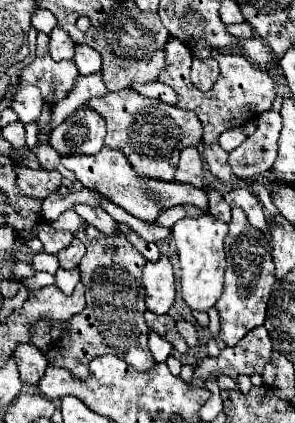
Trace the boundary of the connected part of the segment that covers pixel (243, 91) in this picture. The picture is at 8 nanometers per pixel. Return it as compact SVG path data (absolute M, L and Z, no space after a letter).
M170 37L168 45L166 45L166 69L160 73L158 81L170 85L176 93L178 93L178 105L182 109L192 109L198 119L202 121L204 127L204 157L208 161L210 171L222 179L222 181L232 181L234 173L230 169L228 163L228 153L220 147L218 138L222 131L232 129L232 127L240 127L244 123L248 123L250 119L256 119L260 113L268 111L272 107L272 101L276 99L276 91L272 85L272 79L268 77L266 71L258 69L252 61L248 61L244 55L236 55L236 53L214 53L214 57L220 63L220 77L216 81L216 87L212 87L210 91L198 91L194 89L192 81L188 81L188 71L184 69L184 63L192 63L192 55L190 49L186 45L182 45L182 41Z

